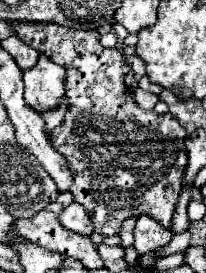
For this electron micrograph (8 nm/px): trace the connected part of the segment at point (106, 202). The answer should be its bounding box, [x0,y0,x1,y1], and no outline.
[16,24,186,236]

